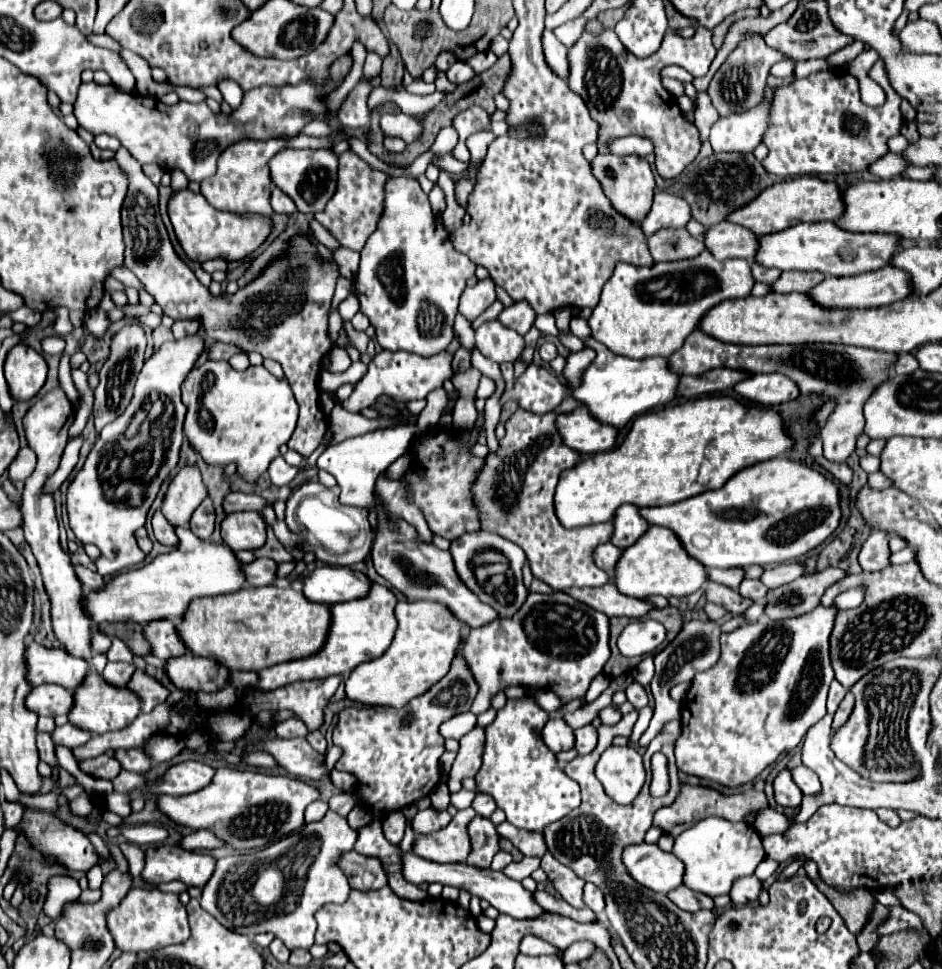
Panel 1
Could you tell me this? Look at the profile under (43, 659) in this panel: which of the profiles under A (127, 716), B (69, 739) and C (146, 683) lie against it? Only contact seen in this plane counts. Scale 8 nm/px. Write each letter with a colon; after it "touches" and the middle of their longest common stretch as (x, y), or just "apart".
A: touches (83, 680)
B: apart
C: apart

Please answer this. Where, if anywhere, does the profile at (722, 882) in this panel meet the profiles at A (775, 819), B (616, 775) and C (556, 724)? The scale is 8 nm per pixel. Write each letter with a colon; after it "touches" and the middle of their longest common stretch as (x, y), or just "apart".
A: touches (757, 831)
B: apart
C: apart

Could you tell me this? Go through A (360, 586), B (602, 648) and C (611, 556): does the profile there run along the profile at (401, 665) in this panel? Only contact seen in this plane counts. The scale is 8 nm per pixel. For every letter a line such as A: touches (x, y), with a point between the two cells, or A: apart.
A: apart
B: touches (464, 640)
C: apart

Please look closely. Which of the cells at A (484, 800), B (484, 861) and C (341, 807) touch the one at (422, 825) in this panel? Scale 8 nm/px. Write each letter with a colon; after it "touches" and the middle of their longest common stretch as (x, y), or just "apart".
A: apart
B: apart
C: apart

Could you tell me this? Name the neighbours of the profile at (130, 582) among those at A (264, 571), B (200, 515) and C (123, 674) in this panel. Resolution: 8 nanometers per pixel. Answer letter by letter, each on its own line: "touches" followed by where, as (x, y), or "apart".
A: touches (245, 575)
B: touches (197, 536)
C: apart

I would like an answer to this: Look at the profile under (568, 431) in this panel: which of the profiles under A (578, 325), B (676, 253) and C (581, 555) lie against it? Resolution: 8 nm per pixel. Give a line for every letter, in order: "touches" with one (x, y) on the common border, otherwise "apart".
A: apart
B: apart
C: touches (564, 441)

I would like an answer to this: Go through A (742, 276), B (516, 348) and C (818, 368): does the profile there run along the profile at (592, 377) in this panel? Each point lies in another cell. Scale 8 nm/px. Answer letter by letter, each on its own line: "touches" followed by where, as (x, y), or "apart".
A: touches (623, 354)
B: apart
C: touches (672, 366)

